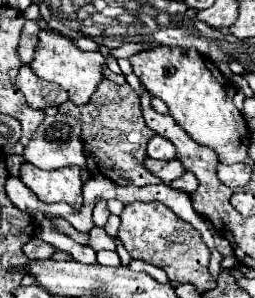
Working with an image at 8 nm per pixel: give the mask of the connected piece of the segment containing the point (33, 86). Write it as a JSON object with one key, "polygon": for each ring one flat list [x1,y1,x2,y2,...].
{"polygon":[[22,66,18,76,16,76,16,86,24,94,28,106,42,110,46,106,60,106,62,102,68,100,68,94,62,86,50,84,46,80,40,80,30,66]]}

